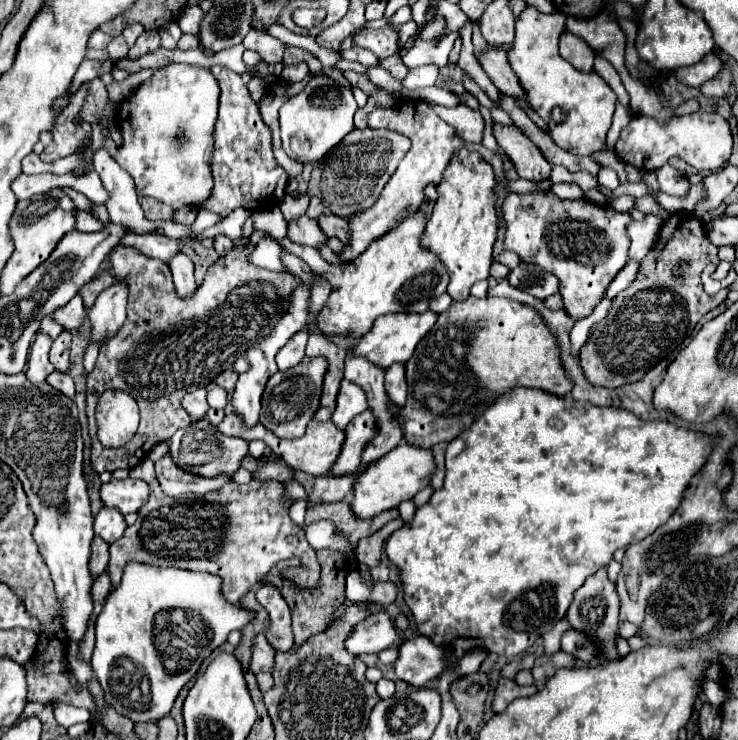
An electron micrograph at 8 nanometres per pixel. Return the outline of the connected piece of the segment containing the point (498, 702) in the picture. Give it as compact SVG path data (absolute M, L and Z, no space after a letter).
M500 678L498 688L496 688L496 696L494 696L494 702L492 702L492 708L494 708L494 712L502 712L512 700L524 698L524 696L532 696L536 692L538 692L536 684L520 686L514 680L510 680L510 678Z

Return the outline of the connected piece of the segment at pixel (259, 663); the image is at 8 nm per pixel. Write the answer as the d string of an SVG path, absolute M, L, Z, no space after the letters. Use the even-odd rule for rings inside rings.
M260 634L254 638L254 650L252 650L252 670L254 672L270 672L274 668L274 656L276 650L272 648L272 644L268 644L266 636Z

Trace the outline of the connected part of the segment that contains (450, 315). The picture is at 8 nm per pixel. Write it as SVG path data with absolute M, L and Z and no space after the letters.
M470 296L464 302L454 302L448 312L438 316L432 332L420 340L412 358L406 362L406 380L408 380L408 400L400 412L404 420L404 438L406 442L422 448L430 448L440 442L452 442L464 428L472 426L472 420L492 406L492 400L508 388L528 386L542 388L556 396L566 396L572 392L572 378L564 372L560 358L560 346L552 330L534 308L516 304L508 298L474 298Z

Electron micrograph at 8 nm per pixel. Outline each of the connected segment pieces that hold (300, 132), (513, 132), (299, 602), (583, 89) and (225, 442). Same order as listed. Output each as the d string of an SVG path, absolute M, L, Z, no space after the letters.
M328 76L312 78L302 92L288 98L280 108L284 152L296 162L320 162L348 132L354 130L354 112L356 100L350 88L334 84Z
M494 124L494 136L496 136L500 148L514 162L520 178L526 178L536 184L550 178L552 166L548 164L548 160L542 156L542 152L536 148L536 144L524 132L520 132L516 126Z
M318 550L318 562L322 568L322 580L318 582L316 588L312 590L300 590L298 592L288 592L288 582L282 582L280 574L270 574L268 578L264 578L264 582L276 582L278 588L282 590L286 602L290 604L292 610L292 630L294 630L294 646L302 646L312 634L324 630L338 614L338 608L346 602L344 600L344 580L346 580L346 558L342 554L334 554L330 550Z
M528 6L516 20L516 38L508 58L530 98L530 104L550 126L552 140L566 152L590 156L604 146L618 98L596 72L582 72L558 54L559 37L565 27L564 14L544 14L534 6Z
M208 420L192 422L188 428L178 430L170 440L172 460L188 472L200 476L218 476L218 474L234 474L240 468L242 458L248 454L248 440L236 436L224 436L218 428L208 424Z

